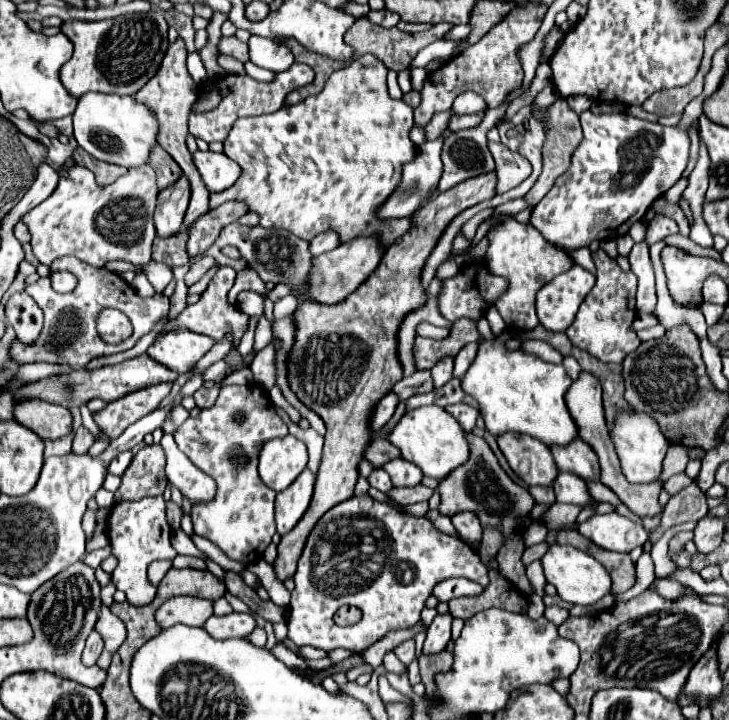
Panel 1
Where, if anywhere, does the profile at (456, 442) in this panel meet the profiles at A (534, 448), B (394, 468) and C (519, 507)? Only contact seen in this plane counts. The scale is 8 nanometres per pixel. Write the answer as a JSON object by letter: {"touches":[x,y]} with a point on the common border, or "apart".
{"A":"apart","B":{"touches":[413,464]},"C":{"touches":[464,462]}}

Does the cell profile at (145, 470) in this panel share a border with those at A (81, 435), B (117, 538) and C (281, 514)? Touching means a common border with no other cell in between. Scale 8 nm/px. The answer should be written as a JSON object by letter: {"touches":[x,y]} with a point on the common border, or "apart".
{"A":"apart","B":{"touches":[139,499]},"C":"apart"}

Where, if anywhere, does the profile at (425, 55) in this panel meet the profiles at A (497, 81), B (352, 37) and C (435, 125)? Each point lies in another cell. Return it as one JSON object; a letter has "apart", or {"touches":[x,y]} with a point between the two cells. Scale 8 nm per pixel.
{"A":{"touches":[455,53]},"B":{"touches":[423,48]},"C":"apart"}

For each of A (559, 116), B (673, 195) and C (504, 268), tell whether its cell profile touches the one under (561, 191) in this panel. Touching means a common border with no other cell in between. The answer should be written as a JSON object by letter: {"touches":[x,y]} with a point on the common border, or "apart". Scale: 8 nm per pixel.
{"A":{"touches":[569,163]},"B":{"touches":[670,186]},"C":{"touches":[545,238]}}

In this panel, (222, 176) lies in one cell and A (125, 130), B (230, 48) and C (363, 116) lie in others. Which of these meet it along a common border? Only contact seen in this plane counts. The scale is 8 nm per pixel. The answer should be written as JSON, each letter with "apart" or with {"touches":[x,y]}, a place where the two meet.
{"A":"apart","B":"apart","C":{"touches":[239,175]}}

